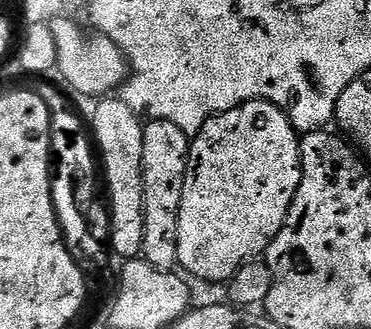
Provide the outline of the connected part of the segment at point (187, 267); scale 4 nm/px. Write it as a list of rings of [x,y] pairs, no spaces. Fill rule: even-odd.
[[[250,100],[205,122],[203,129],[191,140],[191,153],[187,159],[187,173],[185,174],[185,190],[181,194],[181,214],[177,226],[178,267],[188,277],[196,276],[197,279],[204,280],[207,284],[223,286],[231,281],[233,274],[237,274],[237,270],[241,270],[241,266],[245,266],[251,260],[262,257],[266,253],[267,247],[271,245],[273,238],[279,233],[289,214],[289,206],[293,202],[293,198],[297,194],[297,186],[301,182],[300,139],[300,133],[295,131],[290,118],[276,104],[270,104],[268,100]]]

